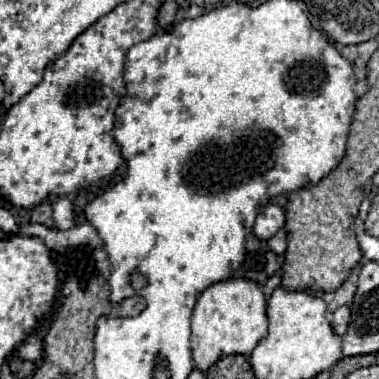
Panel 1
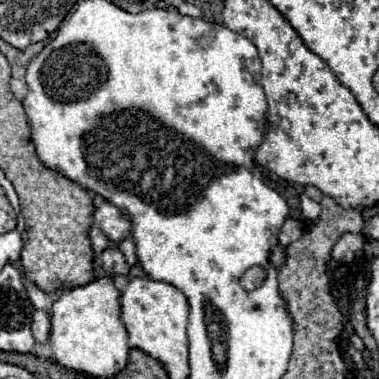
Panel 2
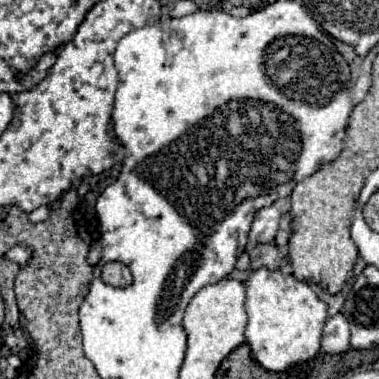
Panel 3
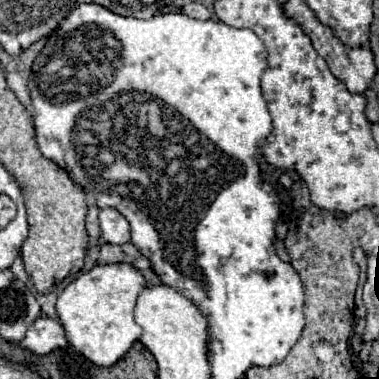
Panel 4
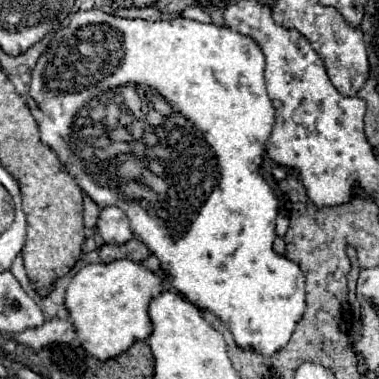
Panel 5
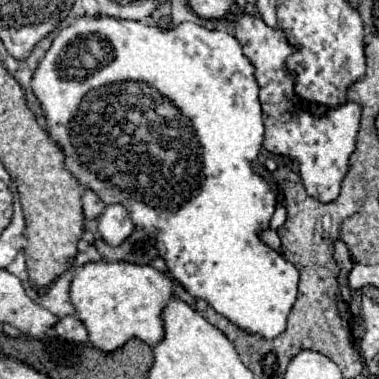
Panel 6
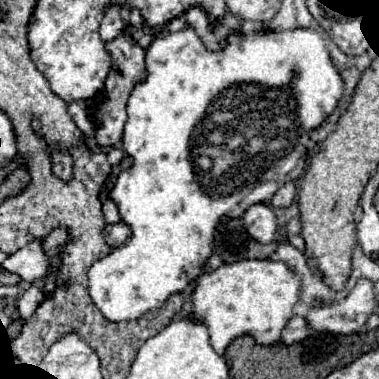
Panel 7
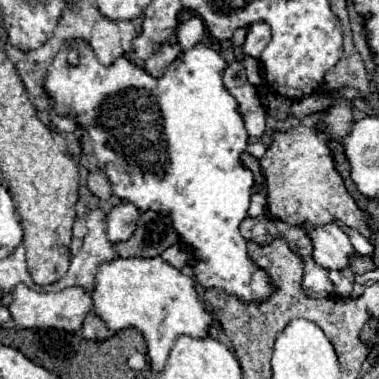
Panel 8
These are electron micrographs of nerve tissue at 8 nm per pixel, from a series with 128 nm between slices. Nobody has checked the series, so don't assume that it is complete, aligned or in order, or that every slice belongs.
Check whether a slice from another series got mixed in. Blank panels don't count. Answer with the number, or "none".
none

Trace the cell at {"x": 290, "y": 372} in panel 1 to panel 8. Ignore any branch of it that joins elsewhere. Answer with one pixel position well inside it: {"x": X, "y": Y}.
{"x": 147, "y": 294}

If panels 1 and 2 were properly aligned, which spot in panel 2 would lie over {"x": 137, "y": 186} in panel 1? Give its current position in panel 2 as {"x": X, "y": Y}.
{"x": 241, "y": 186}

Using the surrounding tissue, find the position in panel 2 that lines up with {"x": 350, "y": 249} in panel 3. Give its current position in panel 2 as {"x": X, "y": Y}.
{"x": 28, "y": 249}

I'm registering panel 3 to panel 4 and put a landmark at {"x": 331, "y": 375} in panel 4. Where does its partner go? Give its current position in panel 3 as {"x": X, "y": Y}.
{"x": 47, "y": 375}

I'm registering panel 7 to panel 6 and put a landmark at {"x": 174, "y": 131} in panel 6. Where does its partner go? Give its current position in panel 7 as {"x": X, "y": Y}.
{"x": 204, "y": 131}

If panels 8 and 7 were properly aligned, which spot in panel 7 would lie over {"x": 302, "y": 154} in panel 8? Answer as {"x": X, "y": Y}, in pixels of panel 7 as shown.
{"x": 76, "y": 154}

